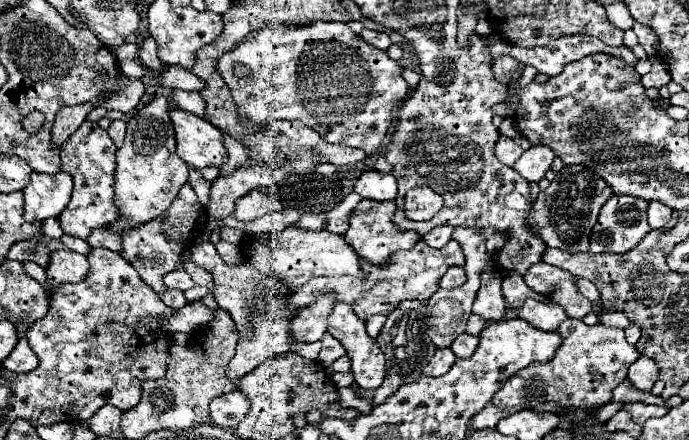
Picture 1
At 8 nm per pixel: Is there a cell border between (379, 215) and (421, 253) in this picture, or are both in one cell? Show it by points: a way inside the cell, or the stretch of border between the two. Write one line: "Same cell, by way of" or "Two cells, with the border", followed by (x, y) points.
Two cells, with the border (360, 256), (374, 264), (385, 264), (395, 251), (411, 249), (422, 238)

